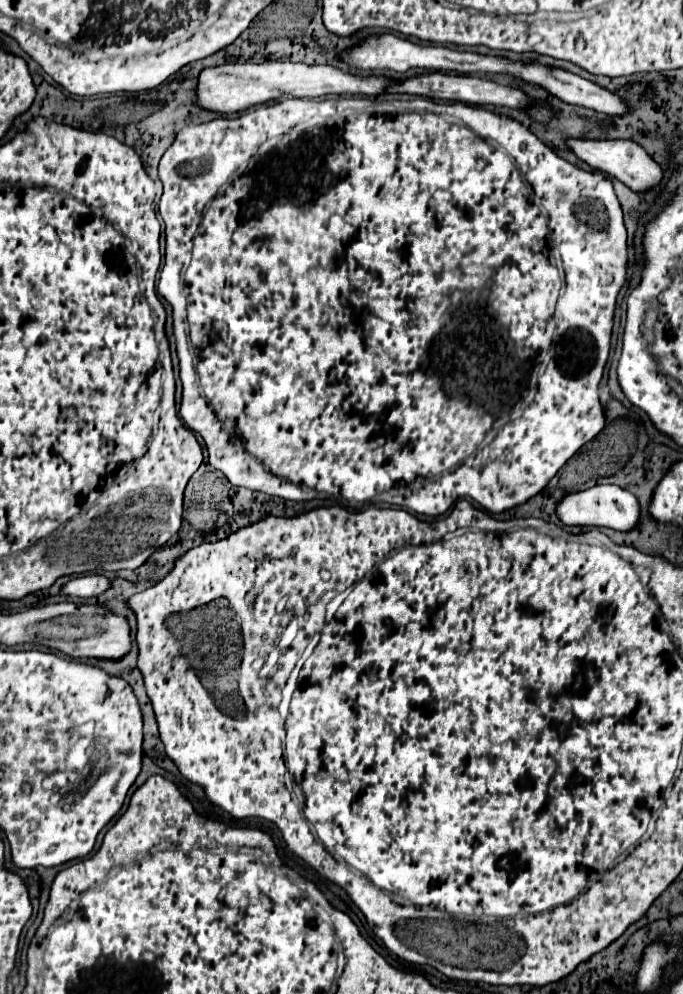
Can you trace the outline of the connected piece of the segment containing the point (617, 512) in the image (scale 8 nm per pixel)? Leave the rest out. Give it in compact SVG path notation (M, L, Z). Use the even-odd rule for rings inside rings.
M594 486L584 492L568 494L558 506L556 506L558 518L568 526L602 526L618 532L630 532L638 526L640 520L640 504L634 494L620 486Z

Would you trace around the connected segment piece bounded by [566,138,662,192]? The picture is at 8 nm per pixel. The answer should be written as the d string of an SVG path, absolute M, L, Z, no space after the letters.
M566 138L566 148L580 158L582 162L590 164L592 168L606 172L620 182L624 182L634 192L644 192L652 186L656 186L662 180L662 168L644 152L642 146L638 146L634 140L580 140L580 138Z

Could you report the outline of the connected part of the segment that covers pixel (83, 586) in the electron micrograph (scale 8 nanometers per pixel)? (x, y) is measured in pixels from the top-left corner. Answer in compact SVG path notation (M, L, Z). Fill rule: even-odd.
M86 574L86 576L80 576L76 580L70 580L62 588L62 592L76 596L76 598L94 598L94 596L100 596L102 592L106 592L110 586L112 586L112 582L106 576Z

